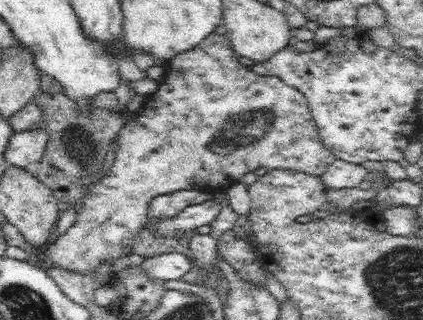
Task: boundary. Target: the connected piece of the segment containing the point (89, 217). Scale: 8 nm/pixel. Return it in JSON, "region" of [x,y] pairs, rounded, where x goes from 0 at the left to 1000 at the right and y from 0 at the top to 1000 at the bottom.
{"region":[[[501,106],[504,113],[489,113],[463,150],[414,175],[400,197],[383,206],[390,216],[390,234],[383,250],[374,253],[378,272],[366,291],[343,300],[336,334],[322,353],[324,369],[303,375],[279,422],[270,509],[255,531],[253,550],[206,588],[206,609],[196,619],[196,631],[182,656],[175,700],[147,738],[137,747],[123,747],[106,772],[111,828],[177,853],[199,853],[206,847],[222,850],[234,838],[234,825],[243,825],[243,819],[265,825],[286,794],[293,794],[300,772],[310,772],[310,756],[314,756],[319,738],[348,700],[352,638],[366,613],[404,606],[418,600],[418,594],[452,594],[454,588],[485,594],[501,606],[532,597],[548,572],[563,572],[584,538],[603,538],[612,519],[626,519],[636,534],[641,528],[678,528],[740,550],[759,550],[775,528],[775,519],[797,497],[778,466],[768,463],[764,441],[759,441],[761,431],[749,409],[745,375],[730,350],[721,297],[697,272],[674,263],[655,238],[617,238],[589,209],[570,203],[565,197],[567,181],[551,156],[548,138],[534,109]]]}

